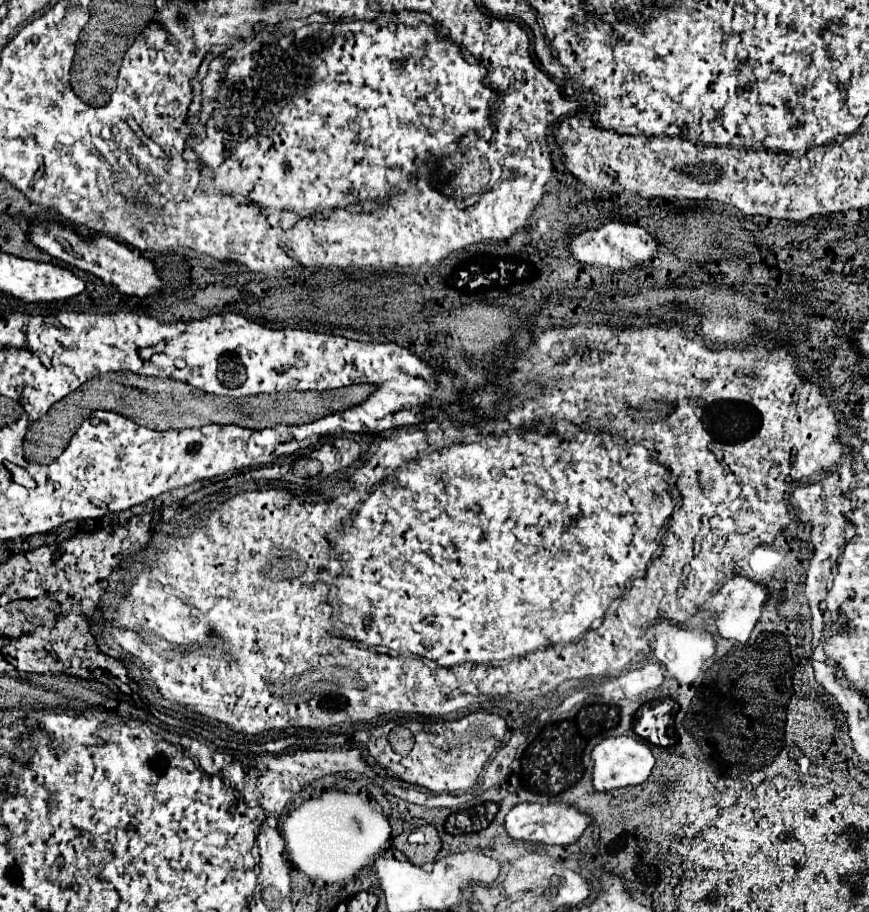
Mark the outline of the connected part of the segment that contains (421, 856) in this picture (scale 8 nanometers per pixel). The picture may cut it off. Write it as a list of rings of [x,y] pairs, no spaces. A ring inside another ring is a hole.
[[[424,825],[424,827],[420,827],[420,831],[426,835],[424,845],[412,845],[408,841],[408,833],[402,833],[394,839],[394,847],[398,851],[402,851],[412,863],[430,863],[430,861],[436,859],[442,843],[440,843],[438,831],[432,825]]]

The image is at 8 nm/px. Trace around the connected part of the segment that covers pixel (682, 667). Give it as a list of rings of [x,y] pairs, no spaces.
[[[660,623],[652,643],[656,657],[678,683],[692,683],[702,667],[704,655],[714,655],[716,643],[708,631],[686,631]]]

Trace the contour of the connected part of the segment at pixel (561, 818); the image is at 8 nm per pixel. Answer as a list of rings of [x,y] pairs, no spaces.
[[[518,803],[506,815],[504,827],[508,837],[524,843],[546,843],[546,845],[570,845],[588,827],[590,817],[564,805],[538,805],[538,803]]]

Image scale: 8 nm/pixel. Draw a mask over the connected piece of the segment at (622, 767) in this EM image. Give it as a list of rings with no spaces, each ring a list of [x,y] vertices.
[[[608,737],[600,741],[592,749],[592,785],[596,791],[610,791],[618,787],[628,787],[628,785],[640,785],[648,779],[652,767],[654,767],[654,755],[650,747],[644,741],[636,741],[632,737]]]

